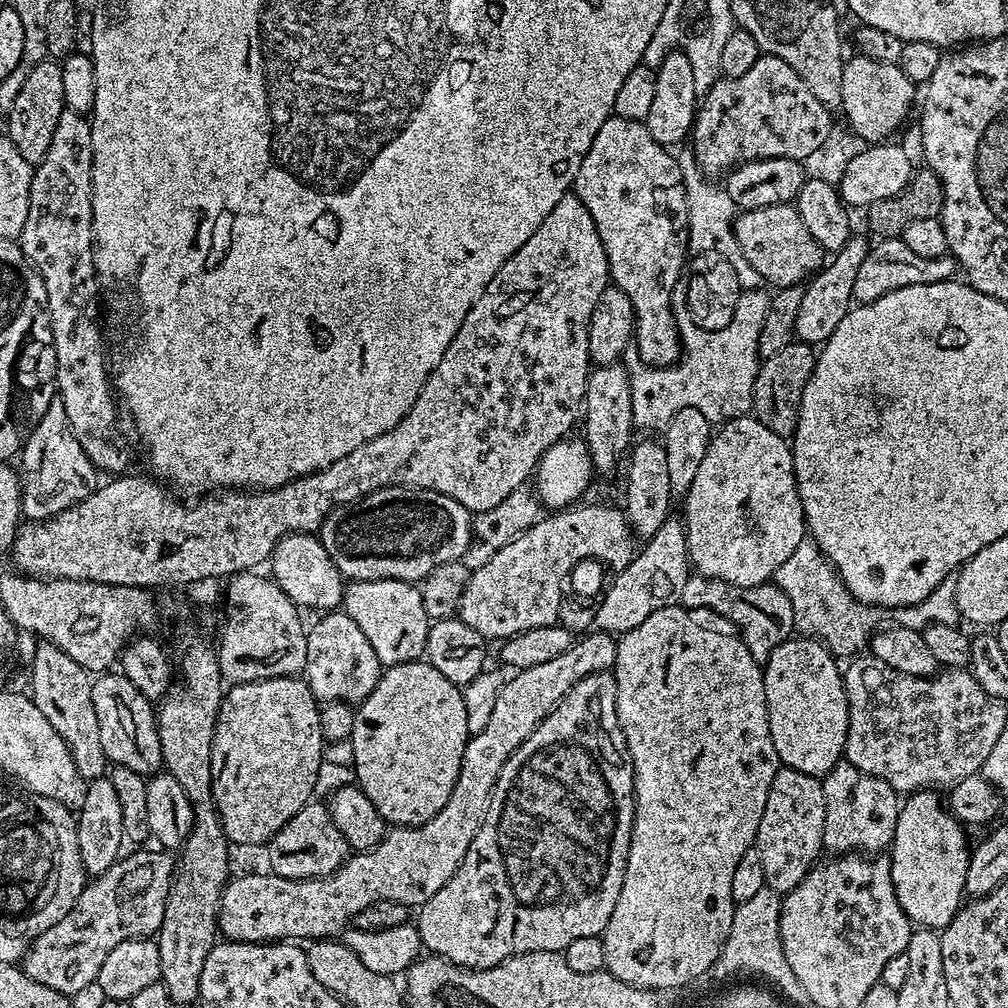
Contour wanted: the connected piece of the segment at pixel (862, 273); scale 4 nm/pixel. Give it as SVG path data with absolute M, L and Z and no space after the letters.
M880 238L871 245L866 258L862 261L862 266L858 269L852 299L856 304L869 304L882 298L882 294L890 294L890 290L902 290L902 286L922 286L951 280L957 275L956 272L958 272L958 261L951 254L938 258L921 258L919 254L914 254L914 250L910 250L910 246L906 246L902 238Z

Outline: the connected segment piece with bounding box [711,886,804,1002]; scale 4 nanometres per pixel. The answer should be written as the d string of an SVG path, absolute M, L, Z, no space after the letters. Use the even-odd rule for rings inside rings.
M765 886L758 890L758 894L754 894L754 898L735 905L734 918L730 922L730 934L726 938L724 949L720 951L720 957L712 965L713 977L726 980L724 982L732 982L737 978L755 978L757 981L767 982L782 997L792 1002L804 996L802 986L798 978L794 978L794 970L790 970L790 962L786 962L786 954L782 950L781 903L781 893Z

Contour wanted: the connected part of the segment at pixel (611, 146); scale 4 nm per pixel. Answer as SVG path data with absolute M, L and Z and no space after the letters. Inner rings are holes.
M615 114L602 122L602 130L594 134L582 166L578 166L574 195L590 210L598 238L602 238L602 250L606 250L606 262L611 283L630 298L634 306L636 330L634 346L648 364L669 365L676 363L682 355L680 330L676 326L671 308L671 292L682 280L682 273L689 259L687 234L686 194L682 173L675 155L665 145L650 138L650 130L639 120L627 120Z

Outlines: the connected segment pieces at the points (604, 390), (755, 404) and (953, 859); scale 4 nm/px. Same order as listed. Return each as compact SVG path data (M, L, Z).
M623 363L602 364L593 367L588 374L588 385L584 391L582 401L582 424L584 420L584 433L582 439L588 445L588 453L592 459L592 471L597 477L608 476L616 467L621 467L630 445L633 443L632 432L634 425L631 414L630 382L627 380L627 371Z
M793 342L783 350L778 350L778 354L761 359L760 369L754 378L751 415L762 422L766 430L774 430L774 434L785 438L796 433L802 390L806 390L806 382L810 382L810 374L816 365L816 353L817 349L813 345Z
M932 790L911 793L901 803L890 845L892 881L902 910L913 925L943 930L962 906L970 843L961 824Z

